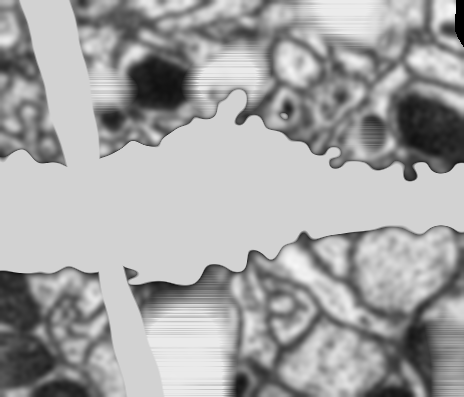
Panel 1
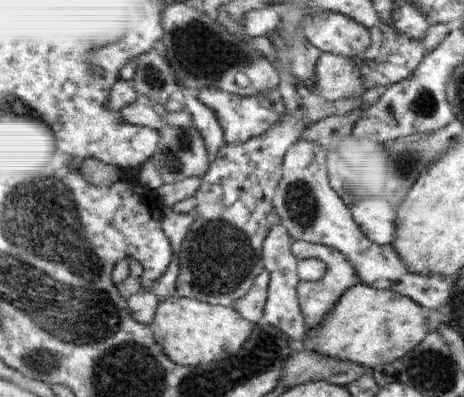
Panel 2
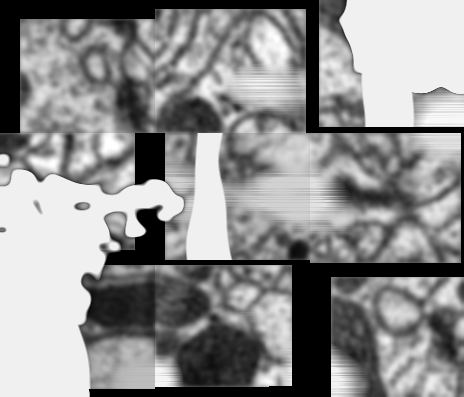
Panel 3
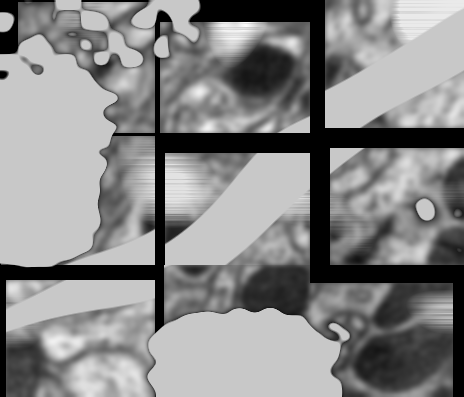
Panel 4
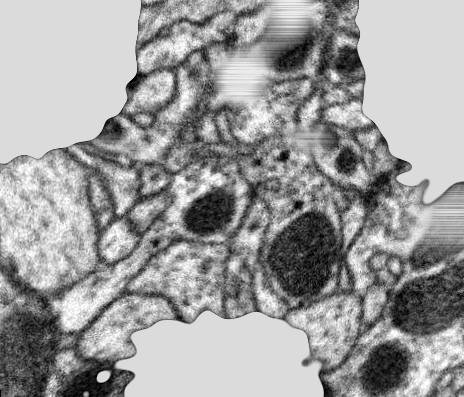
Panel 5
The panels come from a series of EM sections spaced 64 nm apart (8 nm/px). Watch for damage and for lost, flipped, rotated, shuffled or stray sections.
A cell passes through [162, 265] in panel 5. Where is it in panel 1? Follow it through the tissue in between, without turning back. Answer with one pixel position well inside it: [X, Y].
[285, 331]

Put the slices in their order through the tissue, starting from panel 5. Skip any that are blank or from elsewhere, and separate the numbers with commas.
5, 4, 2, 1, 3

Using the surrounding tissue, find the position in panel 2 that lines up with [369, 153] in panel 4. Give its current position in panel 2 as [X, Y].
[132, 95]

